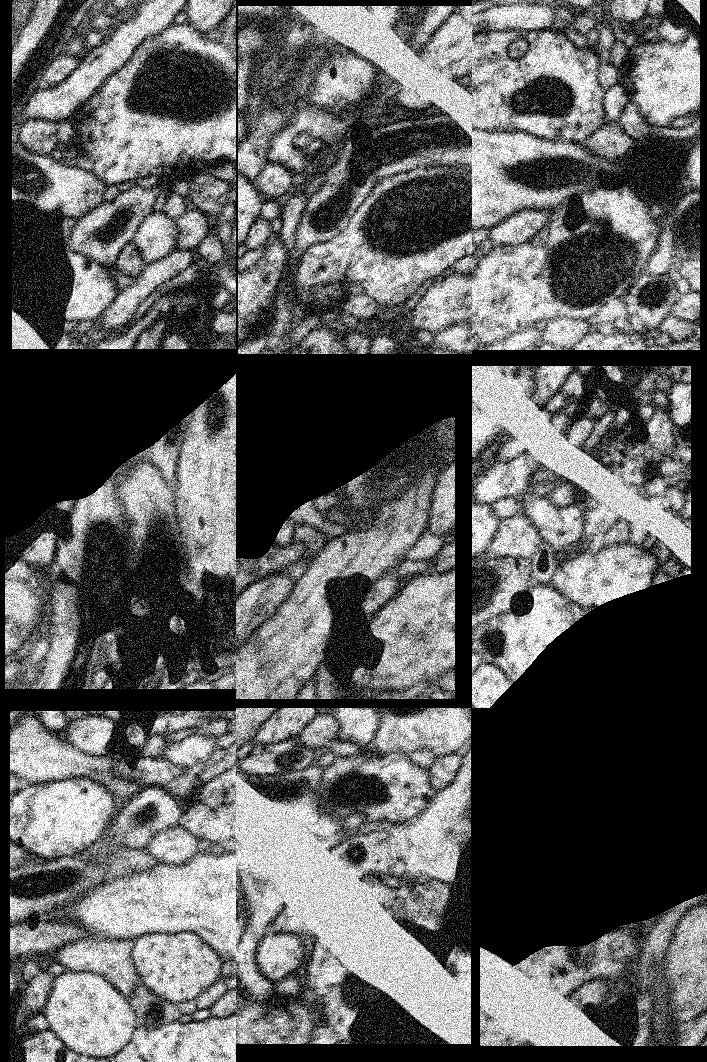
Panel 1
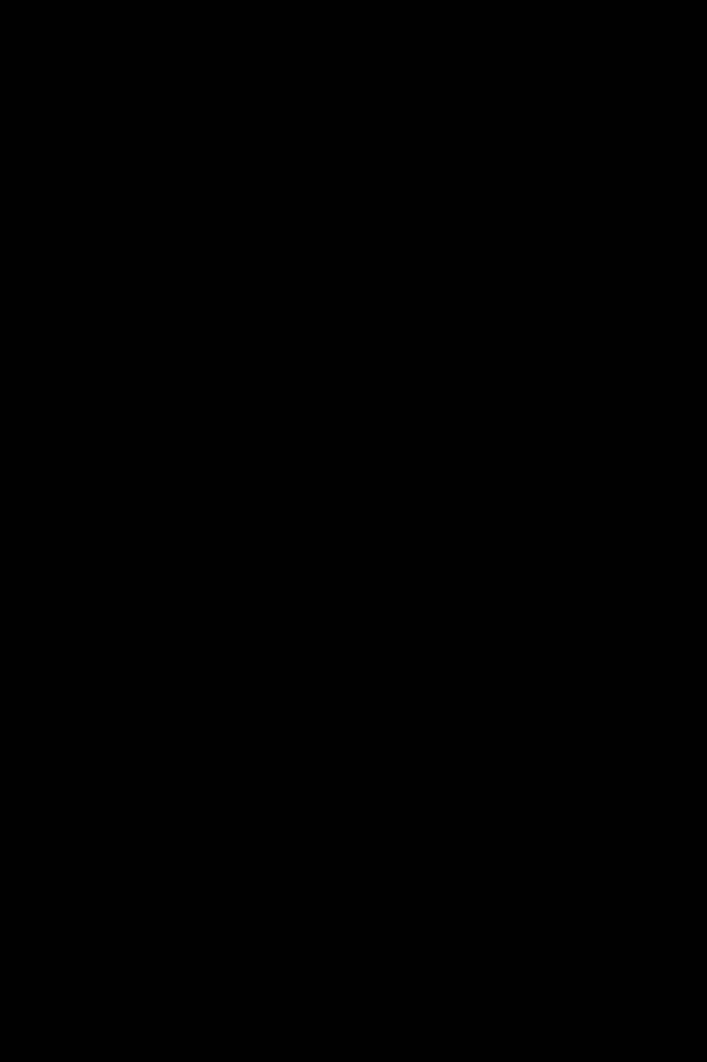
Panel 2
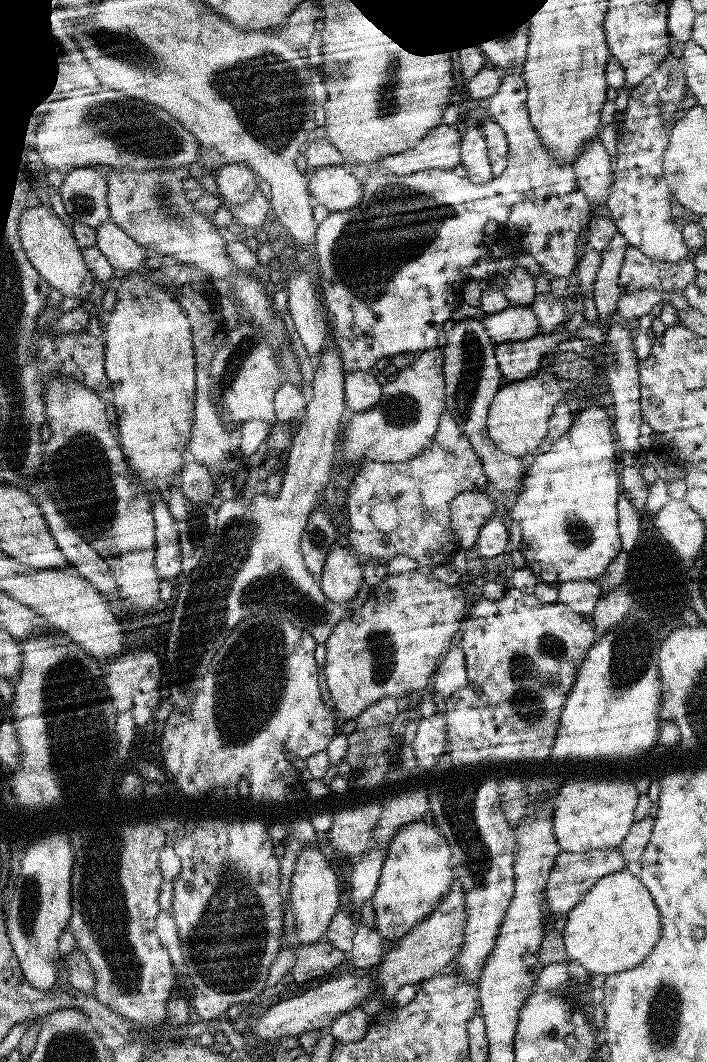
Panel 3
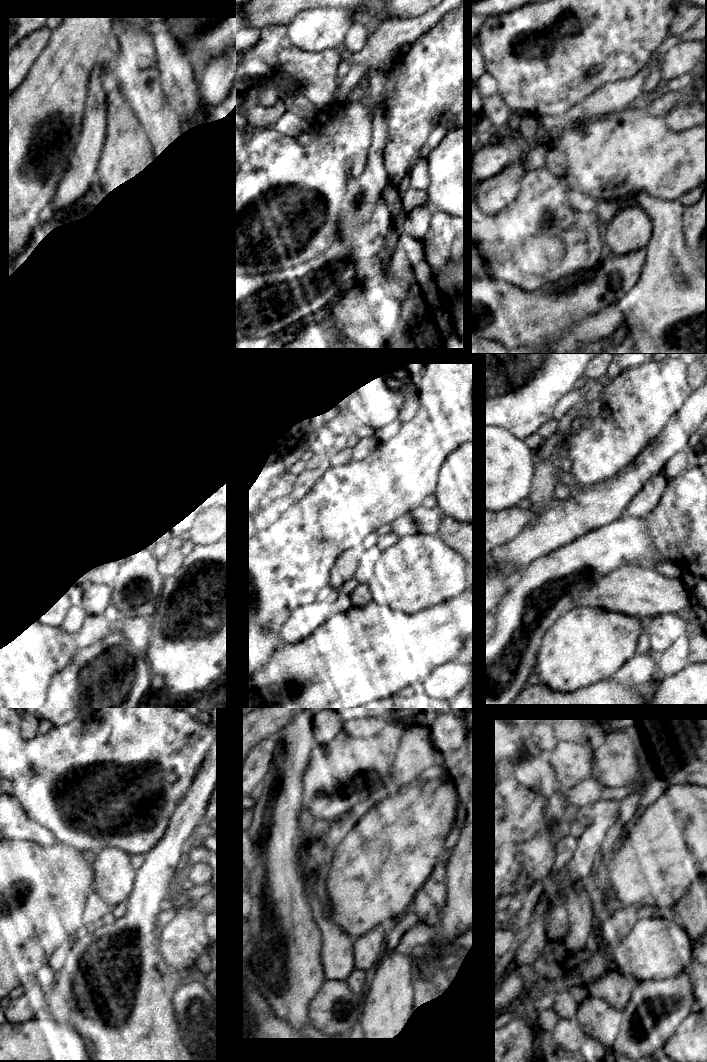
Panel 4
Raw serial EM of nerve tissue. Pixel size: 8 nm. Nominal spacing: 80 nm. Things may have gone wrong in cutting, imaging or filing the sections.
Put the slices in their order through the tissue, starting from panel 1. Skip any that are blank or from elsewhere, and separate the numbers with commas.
1, 4, 3

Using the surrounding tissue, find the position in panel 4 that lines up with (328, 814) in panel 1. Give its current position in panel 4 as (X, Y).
(651, 315)

